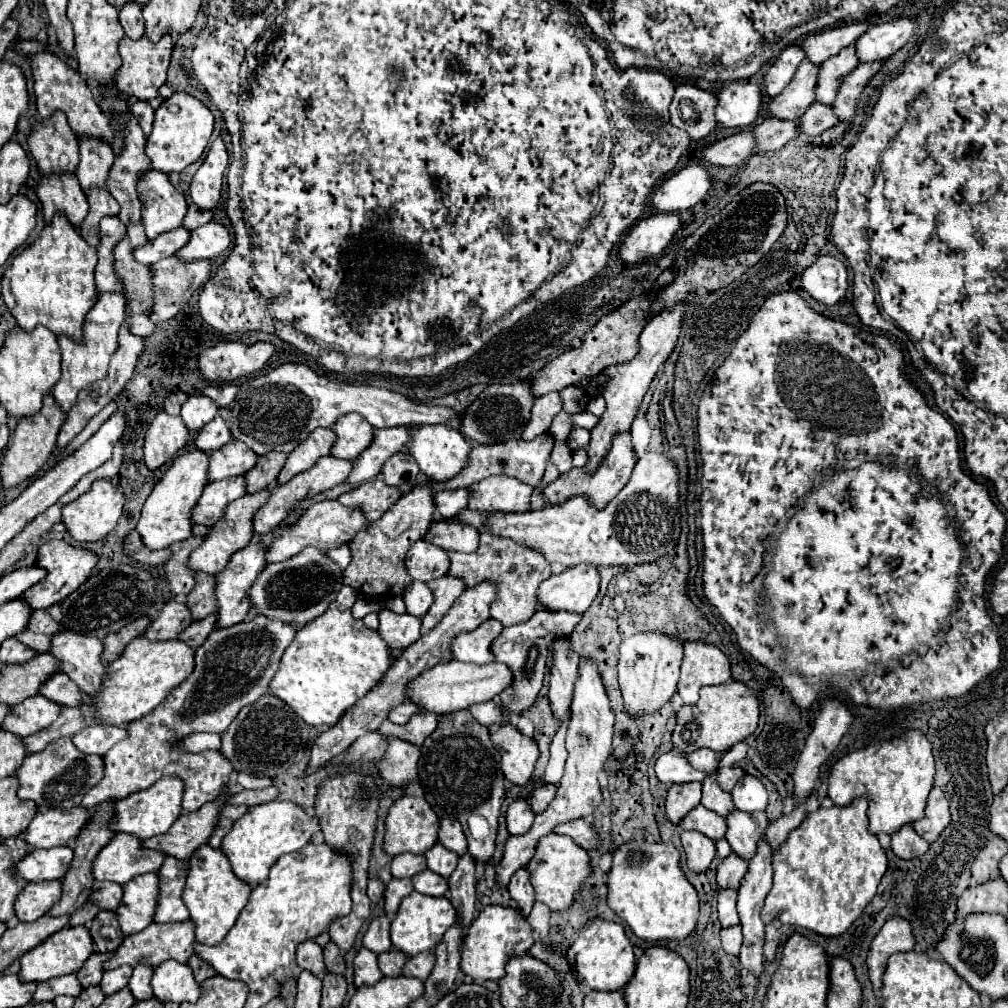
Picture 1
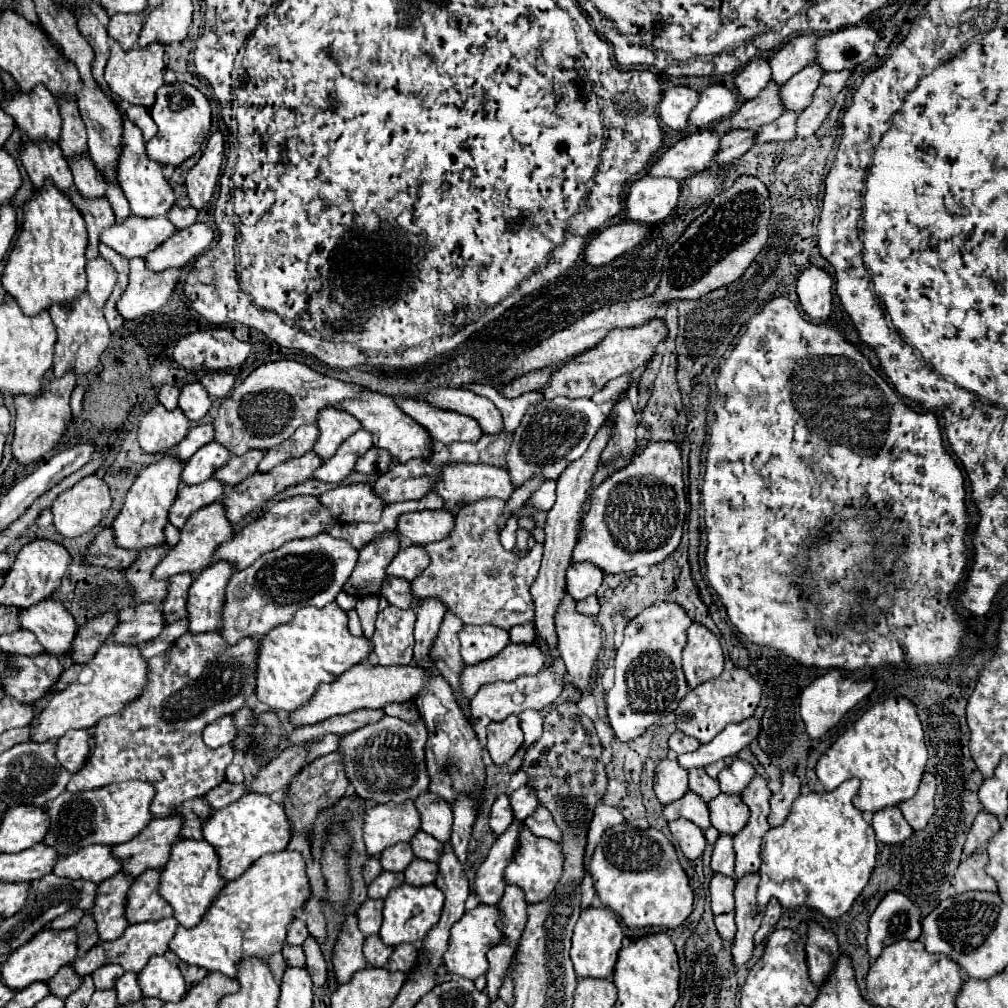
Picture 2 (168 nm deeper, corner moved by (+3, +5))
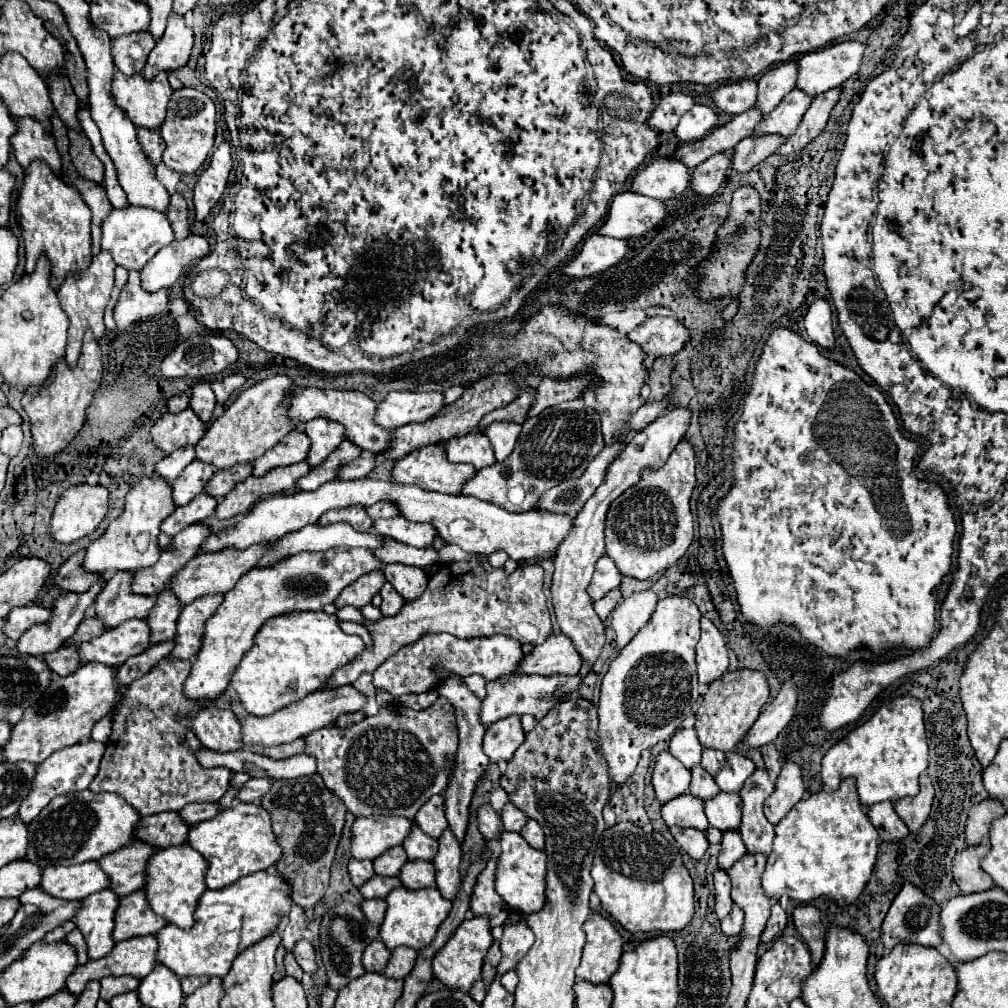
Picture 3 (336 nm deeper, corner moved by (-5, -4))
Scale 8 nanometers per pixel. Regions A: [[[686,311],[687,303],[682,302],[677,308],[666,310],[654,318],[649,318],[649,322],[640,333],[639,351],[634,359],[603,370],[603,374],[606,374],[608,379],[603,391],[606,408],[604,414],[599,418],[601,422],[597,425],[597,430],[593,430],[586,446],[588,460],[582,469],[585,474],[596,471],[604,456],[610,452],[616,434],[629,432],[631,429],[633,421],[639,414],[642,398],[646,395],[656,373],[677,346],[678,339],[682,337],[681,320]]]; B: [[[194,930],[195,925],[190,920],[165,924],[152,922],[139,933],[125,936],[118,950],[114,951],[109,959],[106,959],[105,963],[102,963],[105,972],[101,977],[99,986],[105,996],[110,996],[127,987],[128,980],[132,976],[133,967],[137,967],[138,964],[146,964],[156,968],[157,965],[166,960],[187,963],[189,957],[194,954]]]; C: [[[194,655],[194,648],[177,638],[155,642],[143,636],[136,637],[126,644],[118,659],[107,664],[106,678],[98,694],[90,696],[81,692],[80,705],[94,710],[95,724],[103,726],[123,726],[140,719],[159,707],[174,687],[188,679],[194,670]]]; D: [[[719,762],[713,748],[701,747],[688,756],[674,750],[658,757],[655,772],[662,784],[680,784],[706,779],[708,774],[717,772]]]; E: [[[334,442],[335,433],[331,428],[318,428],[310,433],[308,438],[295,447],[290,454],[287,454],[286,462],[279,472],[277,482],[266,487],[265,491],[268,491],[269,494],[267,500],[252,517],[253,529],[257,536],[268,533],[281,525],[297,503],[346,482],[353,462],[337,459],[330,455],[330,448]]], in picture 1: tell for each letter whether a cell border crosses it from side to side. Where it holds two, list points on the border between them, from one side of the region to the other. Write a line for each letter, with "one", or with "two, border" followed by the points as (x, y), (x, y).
A: one
B: two, border (132, 968), (128, 964), (121, 964), (105, 972)
C: one
D: two, border (687, 756), (687, 760), (694, 767), (709, 773)
E: two, border (329, 454), (322, 456), (308, 469), (294, 474), (286, 482), (277, 482)

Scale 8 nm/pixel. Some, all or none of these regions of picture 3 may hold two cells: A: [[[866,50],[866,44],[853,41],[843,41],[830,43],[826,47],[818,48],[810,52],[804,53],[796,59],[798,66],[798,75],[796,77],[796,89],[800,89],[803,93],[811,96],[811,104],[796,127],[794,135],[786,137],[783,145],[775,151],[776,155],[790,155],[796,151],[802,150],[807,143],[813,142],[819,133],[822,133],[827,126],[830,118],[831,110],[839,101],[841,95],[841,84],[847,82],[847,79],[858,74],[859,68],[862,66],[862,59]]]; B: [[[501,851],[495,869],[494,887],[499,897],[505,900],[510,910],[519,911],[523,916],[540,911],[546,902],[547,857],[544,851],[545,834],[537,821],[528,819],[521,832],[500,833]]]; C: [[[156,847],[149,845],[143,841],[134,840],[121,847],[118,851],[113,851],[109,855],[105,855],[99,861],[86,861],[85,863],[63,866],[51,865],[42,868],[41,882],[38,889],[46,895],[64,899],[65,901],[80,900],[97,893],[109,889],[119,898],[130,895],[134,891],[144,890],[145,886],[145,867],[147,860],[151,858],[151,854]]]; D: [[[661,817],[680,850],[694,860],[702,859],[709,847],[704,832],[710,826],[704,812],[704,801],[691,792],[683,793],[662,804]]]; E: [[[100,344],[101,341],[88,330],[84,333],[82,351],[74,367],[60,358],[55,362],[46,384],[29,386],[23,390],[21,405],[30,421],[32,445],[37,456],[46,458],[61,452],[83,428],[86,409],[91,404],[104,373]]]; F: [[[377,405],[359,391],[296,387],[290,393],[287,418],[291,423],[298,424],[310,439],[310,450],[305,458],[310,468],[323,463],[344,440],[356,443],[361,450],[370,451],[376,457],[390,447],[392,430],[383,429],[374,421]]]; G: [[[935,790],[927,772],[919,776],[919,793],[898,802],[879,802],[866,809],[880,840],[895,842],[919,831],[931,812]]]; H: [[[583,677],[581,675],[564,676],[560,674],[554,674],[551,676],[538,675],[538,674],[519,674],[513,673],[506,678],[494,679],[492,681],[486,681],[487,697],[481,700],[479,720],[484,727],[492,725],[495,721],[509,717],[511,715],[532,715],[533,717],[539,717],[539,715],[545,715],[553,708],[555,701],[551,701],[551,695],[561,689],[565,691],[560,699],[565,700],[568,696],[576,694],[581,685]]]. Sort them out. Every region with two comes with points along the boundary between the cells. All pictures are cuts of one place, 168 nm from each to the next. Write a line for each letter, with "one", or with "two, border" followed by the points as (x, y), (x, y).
A: two, border (839, 87), (834, 86), (811, 97)
B: two, border (519, 832), (518, 834), (528, 844), (543, 850)
C: two, border (97, 862), (108, 878), (108, 887)
D: two, border (668, 827), (676, 825), (704, 831)
E: one
F: two, border (299, 425), (316, 417), (335, 420), (343, 427), (345, 439)
G: two, border (893, 802), (894, 812), (911, 832)
H: one

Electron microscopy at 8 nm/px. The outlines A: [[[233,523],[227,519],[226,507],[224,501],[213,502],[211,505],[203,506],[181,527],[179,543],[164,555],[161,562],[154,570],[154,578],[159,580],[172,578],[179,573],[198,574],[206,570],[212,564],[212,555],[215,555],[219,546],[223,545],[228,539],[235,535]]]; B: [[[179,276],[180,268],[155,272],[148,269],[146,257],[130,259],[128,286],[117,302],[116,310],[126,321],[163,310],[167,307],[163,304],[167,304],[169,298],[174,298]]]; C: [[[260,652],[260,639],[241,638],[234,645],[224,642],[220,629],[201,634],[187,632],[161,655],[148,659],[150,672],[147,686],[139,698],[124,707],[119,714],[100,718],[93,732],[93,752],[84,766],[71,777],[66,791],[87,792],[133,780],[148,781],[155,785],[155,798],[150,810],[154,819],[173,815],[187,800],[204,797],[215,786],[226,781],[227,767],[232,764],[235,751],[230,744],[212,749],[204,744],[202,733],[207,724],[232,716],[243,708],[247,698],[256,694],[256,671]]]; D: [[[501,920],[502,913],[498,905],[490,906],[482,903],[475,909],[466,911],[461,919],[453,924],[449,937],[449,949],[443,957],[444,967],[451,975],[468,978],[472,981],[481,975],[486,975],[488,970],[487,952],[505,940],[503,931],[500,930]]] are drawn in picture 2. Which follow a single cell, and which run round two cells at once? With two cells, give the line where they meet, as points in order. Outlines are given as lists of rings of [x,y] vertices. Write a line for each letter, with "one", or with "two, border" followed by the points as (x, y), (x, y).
A: one
B: one
C: one
D: one

